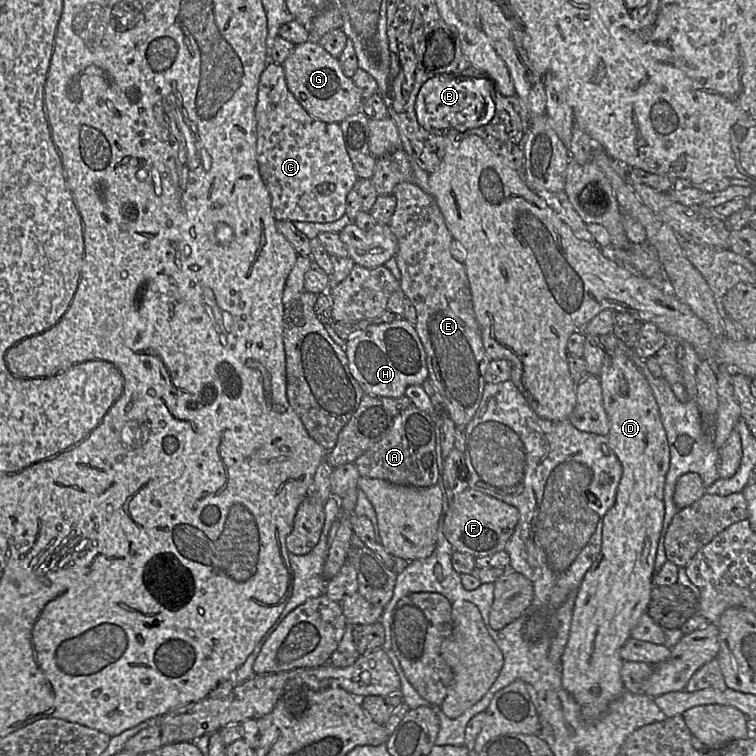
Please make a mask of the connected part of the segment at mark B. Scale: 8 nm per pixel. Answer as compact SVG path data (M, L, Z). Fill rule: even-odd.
M440 75L421 87L415 103L416 116L419 124L430 133L464 133L493 120L496 113L494 98L497 95L501 94L489 78Z

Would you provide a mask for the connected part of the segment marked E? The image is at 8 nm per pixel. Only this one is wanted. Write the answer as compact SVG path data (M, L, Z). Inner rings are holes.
M411 182L396 185L392 195L396 199L396 208L389 225L397 239L394 258L401 272L399 288L416 310L417 320L414 328L426 353L428 379L440 394L445 404L446 415L455 423L456 428L466 426L479 408L487 383L485 373L491 361L483 347L466 270L464 265L451 254L451 243L454 238L445 224L434 197Z

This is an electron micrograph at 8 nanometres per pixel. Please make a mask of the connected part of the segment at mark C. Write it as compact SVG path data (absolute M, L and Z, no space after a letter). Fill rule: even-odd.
M270 63L259 80L256 120L256 157L260 175L271 195L275 219L291 222L329 223L346 214L347 195L358 181L358 176L346 149L338 123L323 123L312 117L296 100L287 86L284 68Z

